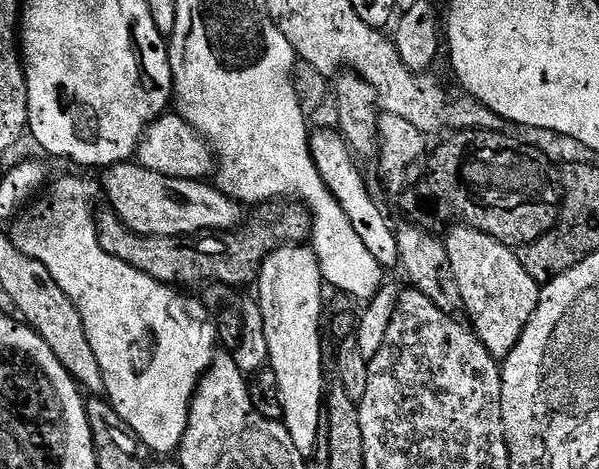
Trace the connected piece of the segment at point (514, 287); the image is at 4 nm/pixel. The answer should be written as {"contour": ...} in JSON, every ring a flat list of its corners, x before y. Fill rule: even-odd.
{"contour":[[457,227,444,236,444,243,448,250,448,262,452,266,452,274,456,278,456,286,460,290,462,308,470,315,468,324,478,335,478,341,485,346,488,354,492,354,495,360,501,362,506,359,508,354,512,354,512,350,516,346,516,342,520,342,532,314,536,314,540,285,532,278,532,274,528,274,528,270,524,270,515,249,496,242,496,238,475,228]]}

